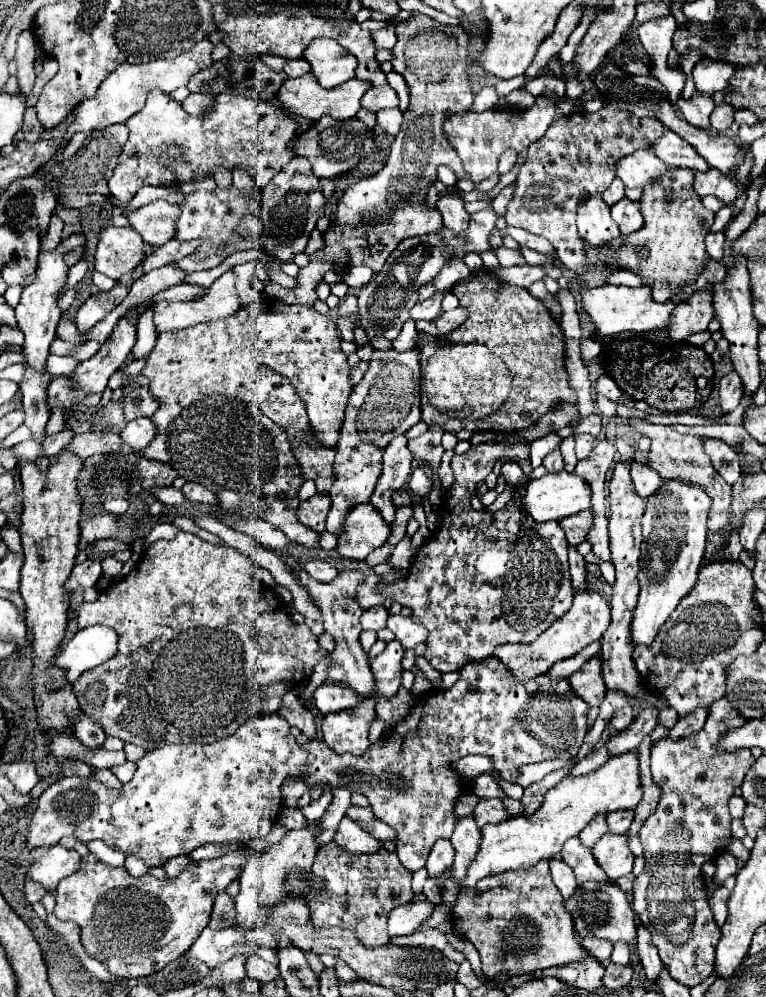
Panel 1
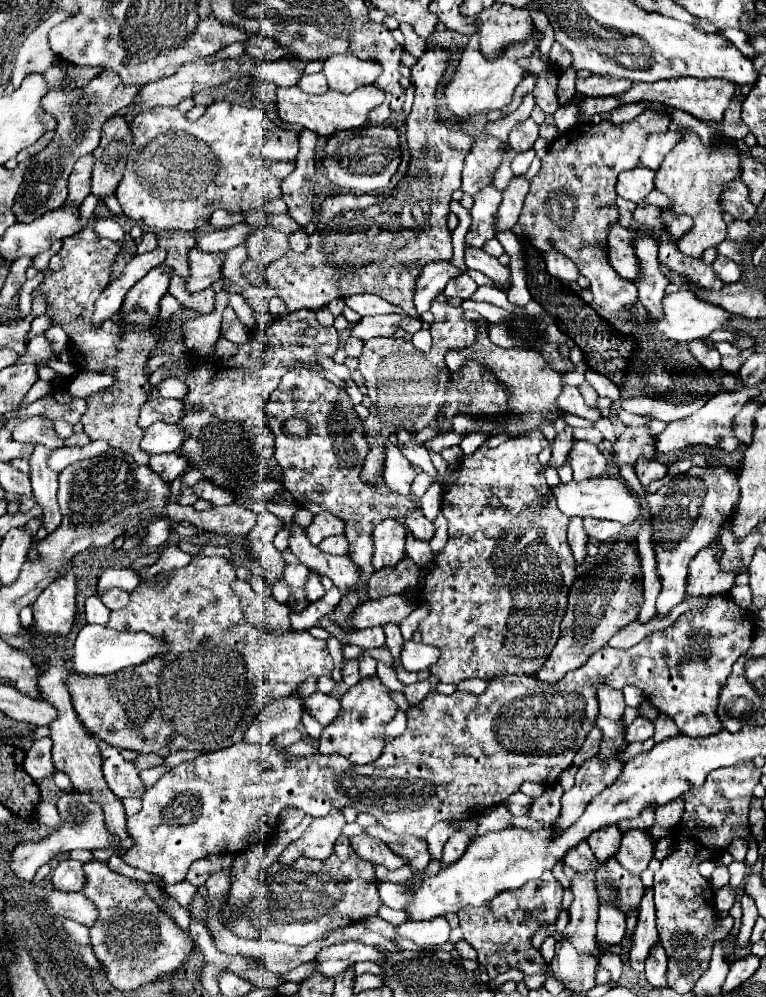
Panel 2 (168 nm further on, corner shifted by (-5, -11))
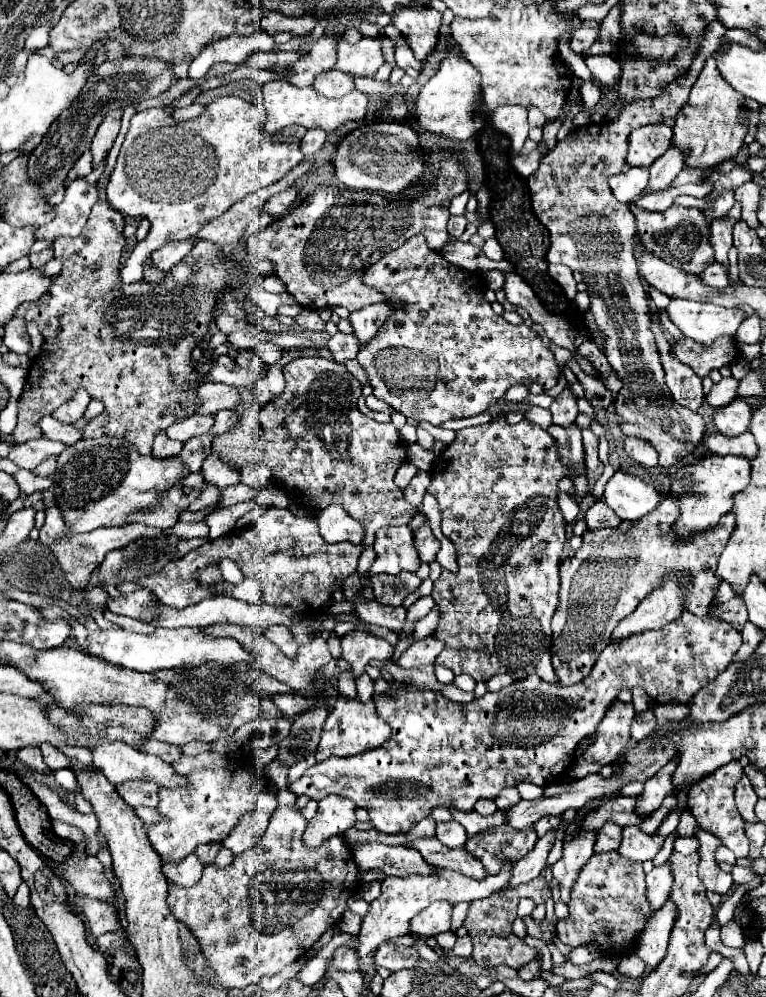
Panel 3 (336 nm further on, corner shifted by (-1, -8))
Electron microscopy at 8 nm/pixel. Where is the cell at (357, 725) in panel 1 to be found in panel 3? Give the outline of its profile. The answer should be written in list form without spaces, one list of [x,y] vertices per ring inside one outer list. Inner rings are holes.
[[[339,697],[331,711],[331,717],[327,717],[327,725],[325,725],[321,743],[317,747],[315,759],[317,759],[317,763],[321,763],[329,757],[351,757],[351,755],[357,755],[357,753],[383,745],[383,741],[387,741],[389,735],[391,735],[391,727],[383,719],[377,717],[373,701],[359,703],[357,699],[349,701],[345,697]]]

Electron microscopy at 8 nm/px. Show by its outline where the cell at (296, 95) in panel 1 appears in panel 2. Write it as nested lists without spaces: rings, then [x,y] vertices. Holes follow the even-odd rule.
[[[291,86],[291,88],[279,88],[277,90],[277,114],[283,122],[289,124],[301,124],[303,128],[319,134],[319,136],[333,136],[339,130],[351,130],[351,128],[361,128],[367,122],[367,114],[373,106],[383,104],[385,92],[377,90],[375,86],[363,86],[351,92],[349,96],[343,96],[335,90],[327,90],[325,94],[313,96],[305,94],[301,88]]]

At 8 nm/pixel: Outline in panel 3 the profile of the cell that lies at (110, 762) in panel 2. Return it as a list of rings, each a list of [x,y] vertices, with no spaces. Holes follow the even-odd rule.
[[[125,781],[121,785],[117,785],[117,793],[125,799],[125,803],[139,807],[139,805],[147,805],[147,807],[157,807],[159,805],[159,785],[155,785],[153,781]]]

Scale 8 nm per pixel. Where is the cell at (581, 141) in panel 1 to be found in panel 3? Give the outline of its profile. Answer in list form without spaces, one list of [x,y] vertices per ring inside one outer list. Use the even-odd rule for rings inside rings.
[[[721,21],[709,25],[703,37],[703,49],[699,49],[687,77],[679,77],[667,93],[661,93],[655,99],[641,99],[625,105],[617,121],[575,129],[549,155],[543,157],[541,167],[529,177],[533,211],[549,229],[551,247],[547,261],[581,271],[591,293],[591,313],[605,343],[603,351],[611,367],[623,379],[623,389],[615,399],[615,413],[621,419],[621,429],[625,435],[637,435],[645,441],[651,439],[659,453],[661,467],[677,465],[699,447],[705,437],[705,421],[699,413],[691,413],[689,409],[675,405],[669,397],[659,351],[651,331],[653,303],[641,283],[633,251],[637,237],[635,217],[627,203],[611,197],[607,179],[621,173],[625,167],[627,133],[631,133],[631,129],[649,123],[665,123],[679,113],[695,77],[699,75],[699,69],[703,67],[703,61],[715,53],[725,33],[727,27]],[[639,409],[645,409],[645,415],[639,413]]]

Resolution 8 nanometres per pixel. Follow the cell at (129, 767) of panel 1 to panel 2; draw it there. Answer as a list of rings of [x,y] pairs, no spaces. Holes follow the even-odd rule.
[[[155,766],[155,768],[149,768],[149,770],[141,770],[139,772],[139,778],[145,786],[151,786],[159,780],[159,776],[163,776],[163,772],[167,772],[165,766]]]

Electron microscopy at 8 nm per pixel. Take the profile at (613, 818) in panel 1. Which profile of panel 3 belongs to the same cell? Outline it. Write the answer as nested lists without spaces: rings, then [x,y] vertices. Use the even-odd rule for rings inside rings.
[[[679,757],[671,759],[665,767],[661,767],[645,783],[645,789],[643,789],[643,793],[639,795],[639,801],[637,801],[637,813],[641,813],[641,815],[653,813],[655,809],[661,807],[663,799],[675,791],[675,787],[673,787],[673,771],[675,771],[677,763],[679,763]]]

